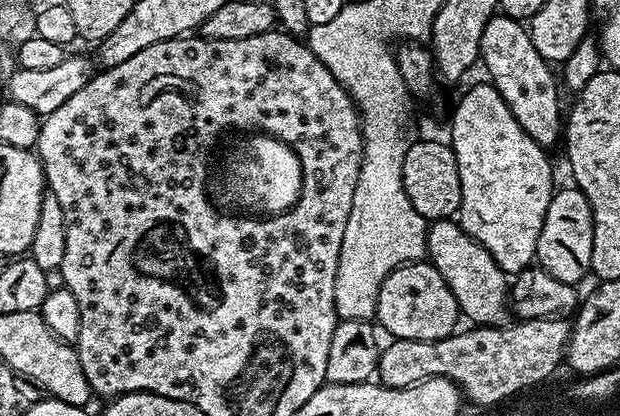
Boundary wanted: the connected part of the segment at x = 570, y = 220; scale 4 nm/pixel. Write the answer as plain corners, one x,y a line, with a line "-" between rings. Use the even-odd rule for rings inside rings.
574,186
563,188
552,195
549,210
545,210
545,222
541,226
541,238
537,238
535,259
538,267
544,268
561,282
578,285
579,280
589,276
593,258
593,214
585,194

